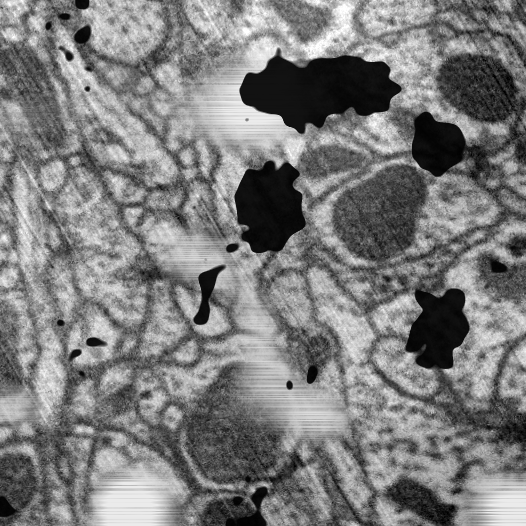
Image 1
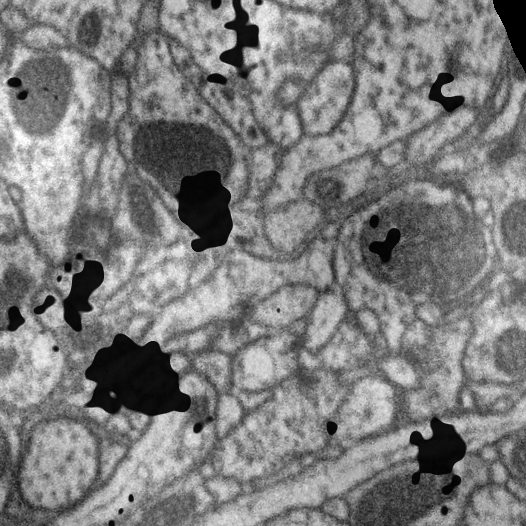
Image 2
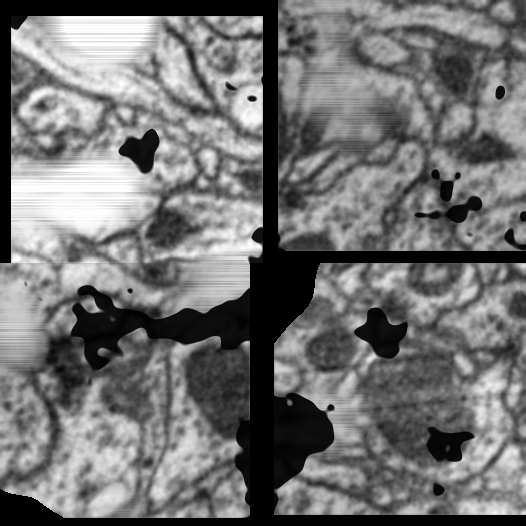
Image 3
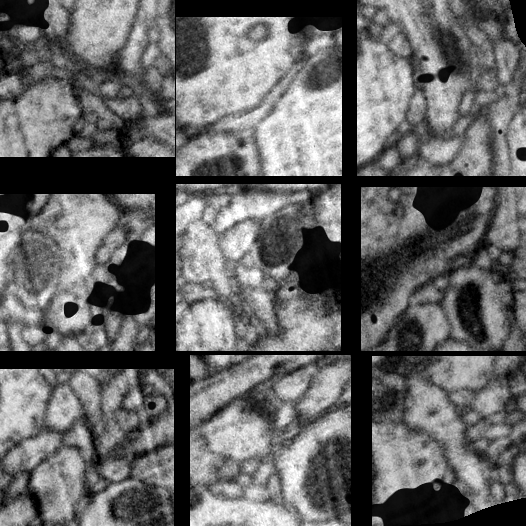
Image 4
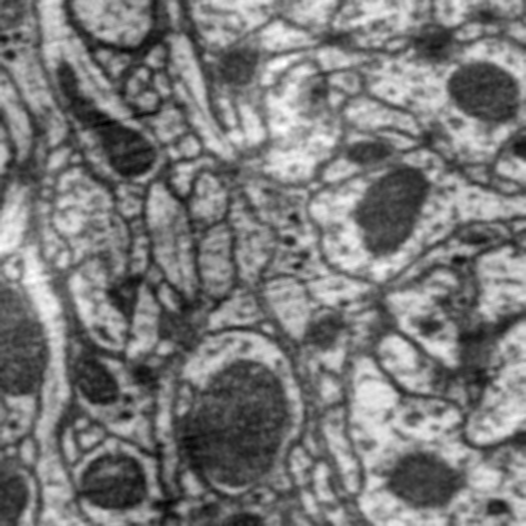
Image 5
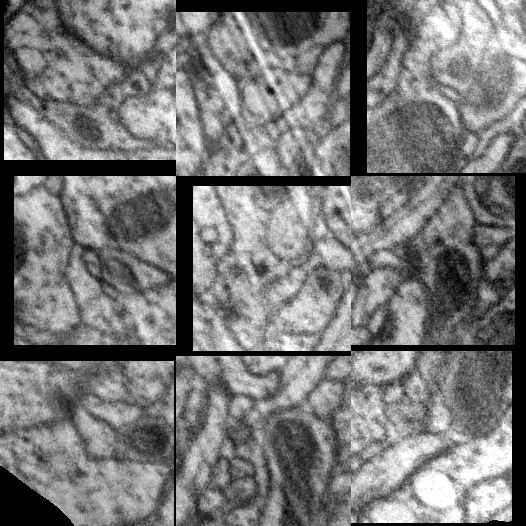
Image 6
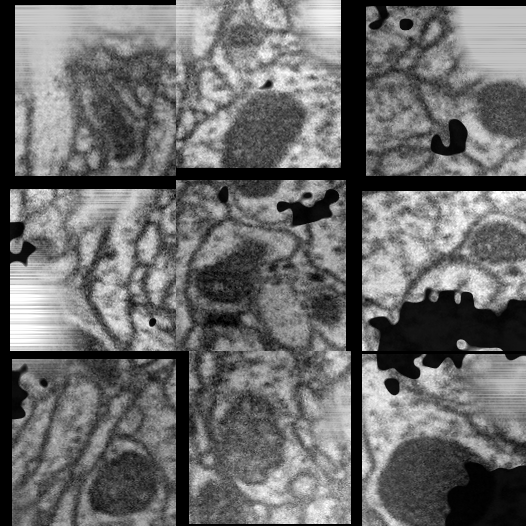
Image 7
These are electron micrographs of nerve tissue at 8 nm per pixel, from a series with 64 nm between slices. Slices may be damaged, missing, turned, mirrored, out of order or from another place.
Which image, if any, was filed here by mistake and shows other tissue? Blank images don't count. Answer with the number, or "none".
4

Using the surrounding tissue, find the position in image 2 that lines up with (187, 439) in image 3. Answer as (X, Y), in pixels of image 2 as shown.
(168, 92)

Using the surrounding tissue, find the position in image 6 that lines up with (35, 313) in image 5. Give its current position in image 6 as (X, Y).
(455, 369)

